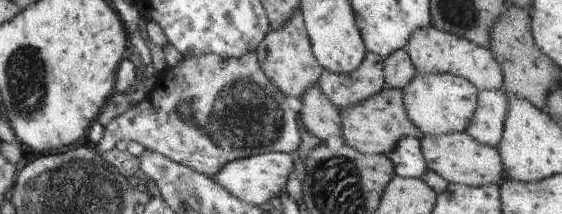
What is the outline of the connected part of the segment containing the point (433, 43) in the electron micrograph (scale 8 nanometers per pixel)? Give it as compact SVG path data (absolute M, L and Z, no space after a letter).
M430 27L416 30L409 39L405 52L410 58L411 64L417 71L417 75L426 74L452 74L464 78L480 91L502 91L503 73L496 63L490 50L472 45L465 38L457 38L454 34L441 32Z

